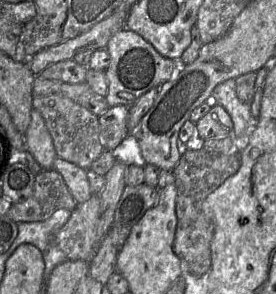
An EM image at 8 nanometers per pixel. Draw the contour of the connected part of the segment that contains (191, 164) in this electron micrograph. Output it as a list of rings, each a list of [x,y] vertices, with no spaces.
[[[183,148],[182,156],[173,170],[177,187],[176,216],[177,227],[173,243],[173,250],[181,262],[187,264],[187,270],[195,276],[207,274],[211,269],[211,242],[214,235],[214,226],[203,210],[203,203],[207,196],[215,191],[226,179],[234,175],[241,166],[241,151],[229,152],[213,151],[206,148],[197,150]]]

